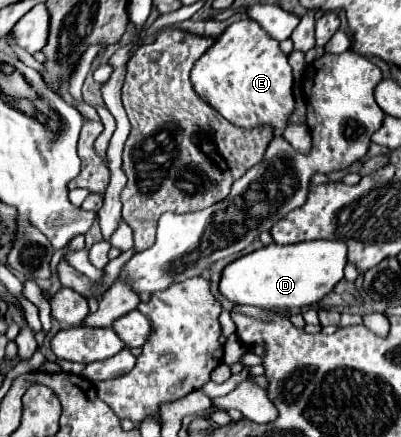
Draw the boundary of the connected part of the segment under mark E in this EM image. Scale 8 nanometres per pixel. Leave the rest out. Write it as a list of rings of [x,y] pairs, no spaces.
[[[249,18],[233,22],[221,36],[215,38],[215,44],[195,62],[195,68],[191,72],[191,82],[193,82],[195,92],[211,108],[215,108],[231,124],[241,126],[241,128],[271,124],[271,126],[275,126],[275,136],[281,136],[283,128],[285,128],[285,120],[295,110],[293,74],[291,74],[287,56],[281,52],[279,42],[275,38],[271,38],[255,20],[249,20]]]

